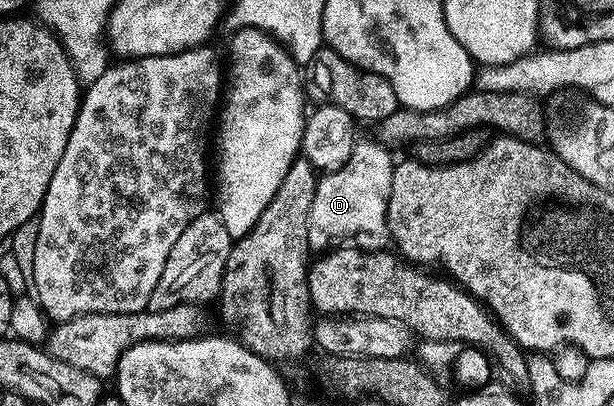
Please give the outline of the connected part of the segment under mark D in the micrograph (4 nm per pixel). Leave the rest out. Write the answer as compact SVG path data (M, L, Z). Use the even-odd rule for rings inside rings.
M358 139L346 164L337 171L324 173L316 181L306 228L310 251L326 251L334 240L354 240L353 244L363 252L379 252L388 247L387 207L383 198L389 200L391 191L392 151L369 140Z

